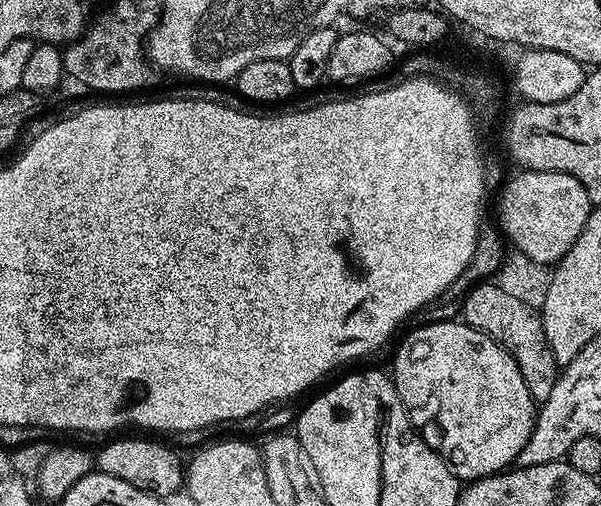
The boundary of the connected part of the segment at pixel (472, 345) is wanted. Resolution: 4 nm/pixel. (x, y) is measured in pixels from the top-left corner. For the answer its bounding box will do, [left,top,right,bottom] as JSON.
[389,320,537,482]

